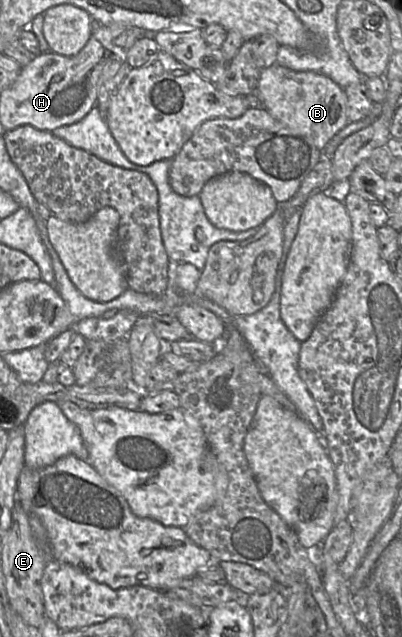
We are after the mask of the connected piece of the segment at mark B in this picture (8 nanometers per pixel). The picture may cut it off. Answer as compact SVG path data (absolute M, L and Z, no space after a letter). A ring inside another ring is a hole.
M274 63L261 71L257 95L272 117L311 140L320 150L350 122L344 89L320 73L294 71Z

